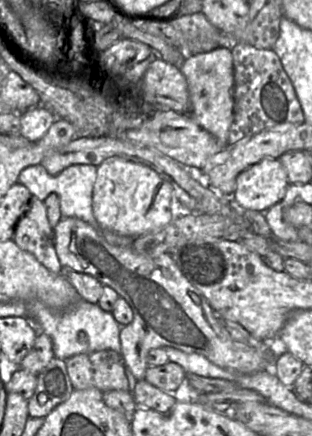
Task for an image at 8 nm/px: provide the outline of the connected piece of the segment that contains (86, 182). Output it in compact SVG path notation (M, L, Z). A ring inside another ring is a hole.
M76 164L65 168L57 175L50 175L41 165L31 165L21 171L18 182L28 188L30 193L44 201L50 194L56 194L60 201L62 218L74 217L90 224L108 243L115 246L131 247L136 238L122 236L118 233L109 233L96 221L92 209L93 188L97 176L97 167L94 165Z

